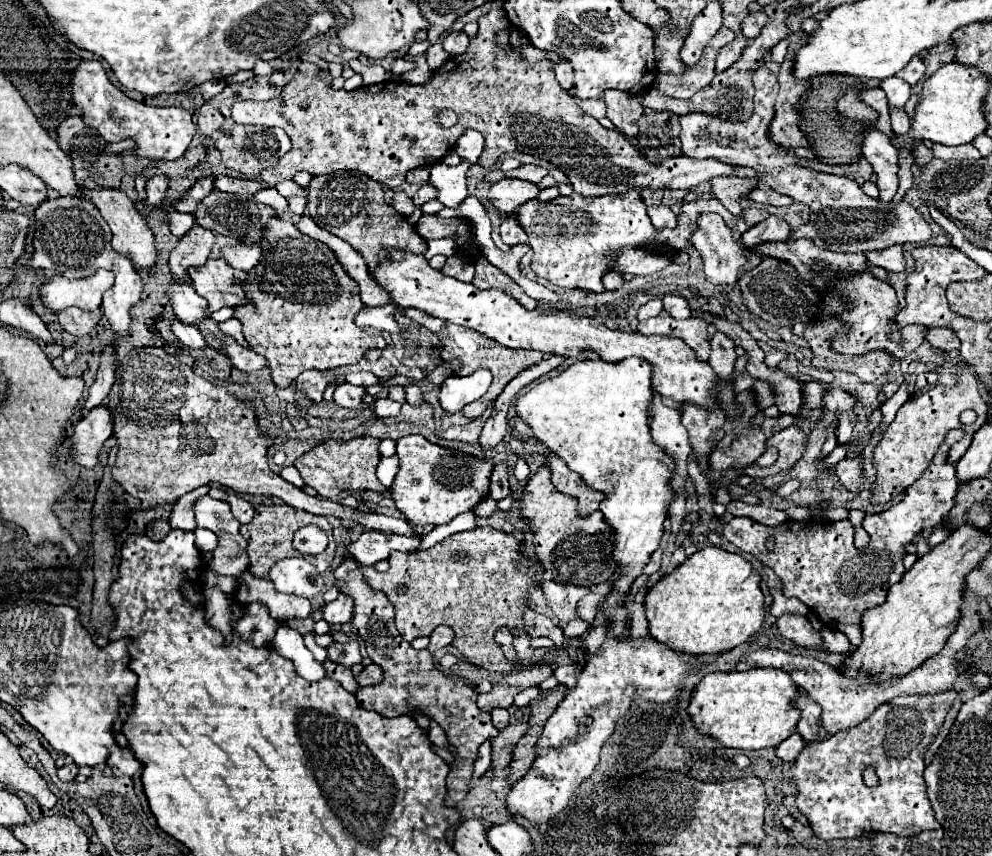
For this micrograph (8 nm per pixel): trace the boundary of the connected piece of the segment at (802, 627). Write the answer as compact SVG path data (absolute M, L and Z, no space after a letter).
M782 615L778 619L778 629L786 639L794 641L800 647L822 649L822 635L812 627L812 623L806 617Z

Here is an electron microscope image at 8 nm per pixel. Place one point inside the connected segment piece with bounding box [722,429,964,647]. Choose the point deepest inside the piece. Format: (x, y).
(817, 562)

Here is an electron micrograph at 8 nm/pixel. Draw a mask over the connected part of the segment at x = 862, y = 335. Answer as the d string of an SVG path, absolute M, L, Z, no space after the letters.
M864 271L860 275L854 275L852 279L836 281L832 285L830 295L822 297L820 315L816 319L822 319L824 315L834 315L844 323L850 323L850 333L832 341L832 347L840 353L844 353L846 345L854 345L854 349L846 349L846 353L866 353L870 349L888 349L896 359L904 359L908 353L912 353L922 345L928 329L922 325L898 327L894 323L898 309L900 305L898 305L894 287L884 281L878 281L868 271Z

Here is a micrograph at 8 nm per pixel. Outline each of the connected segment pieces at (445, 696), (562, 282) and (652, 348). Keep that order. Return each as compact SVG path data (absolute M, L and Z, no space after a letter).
M348 555L342 561L342 565L334 571L334 577L338 581L338 589L346 595L352 595L352 599L354 599L352 631L366 641L368 657L386 671L386 677L382 683L372 685L372 687L362 687L356 693L358 703L364 709L378 711L384 717L398 717L404 713L412 715L414 709L420 709L430 719L438 721L440 727L448 735L450 751L456 755L456 761L450 765L450 773L446 779L446 787L448 787L446 805L452 807L452 805L460 803L470 789L478 747L488 737L498 735L498 729L492 725L490 713L478 709L478 705L476 705L478 693L470 685L466 685L464 679L456 679L448 671L436 669L434 655L428 649L422 649L418 653L410 643L406 643L402 639L402 635L394 627L392 603L388 601L386 595L382 595L382 591L374 591L366 583L356 559L350 559L350 555Z
M638 189L600 197L584 197L578 193L572 193L568 197L558 195L548 203L530 199L530 203L518 207L514 215L528 233L530 239L528 245L532 247L534 253L532 271L538 277L544 277L552 285L564 289L582 287L590 291L604 291L602 277L614 267L614 261L624 247L652 249L656 253L688 249L692 245L690 235L694 235L694 231L698 229L698 215L702 215L704 211L714 211L722 215L730 231L734 231L734 235L738 237L768 217L768 213L762 209L744 209L742 217L734 217L716 199L682 201L678 225L674 229L656 229L646 213L646 203Z
M392 249L380 263L376 273L372 275L376 279L376 283L380 287L384 287L392 299L392 303L400 305L400 307L416 307L420 311L426 311L428 315L440 317L444 321L474 329L478 333L484 333L486 337L512 347L512 349L538 349L542 353L552 353L552 355L564 355L564 357L576 357L582 349L592 349L598 351L600 357L604 361L622 361L630 355L634 357L642 357L646 361L652 363L654 367L654 375L652 375L652 389L662 395L662 397L672 397L678 405L682 403L694 403L698 407L714 407L718 405L728 419L732 419L734 425L740 425L742 421L742 407L736 401L736 393L734 393L734 379L720 379L718 375L714 375L714 369L710 367L708 361L700 361L694 351L690 351L690 347L682 341L682 339L674 339L674 337L660 337L660 335L650 335L644 337L640 333L628 333L628 331L614 331L608 329L606 325L602 325L596 319L590 317L582 317L582 315L574 315L568 311L526 311L518 301L514 301L512 297L508 297L504 291L498 289L484 289L480 291L478 287L470 285L470 283L462 283L454 277L444 275L442 271L436 271L428 265L428 261L424 259L424 255L416 255L416 253L406 253L402 249Z

